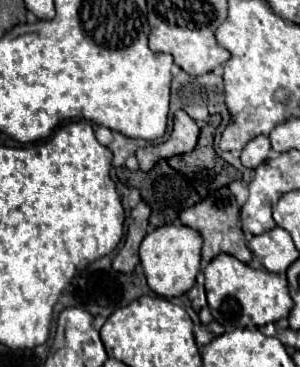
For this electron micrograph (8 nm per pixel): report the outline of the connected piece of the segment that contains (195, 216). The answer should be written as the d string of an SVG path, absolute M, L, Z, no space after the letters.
M222 188L216 194L204 198L202 202L182 210L180 212L180 222L184 226L190 226L190 228L194 228L194 230L198 230L202 234L202 238L204 238L202 260L210 262L214 256L224 252L224 254L230 254L230 256L242 260L244 264L248 264L252 260L252 252L246 246L246 238L244 238L242 228L238 226L238 214L240 214L240 210L236 206L236 200L234 200L232 192L228 188Z

